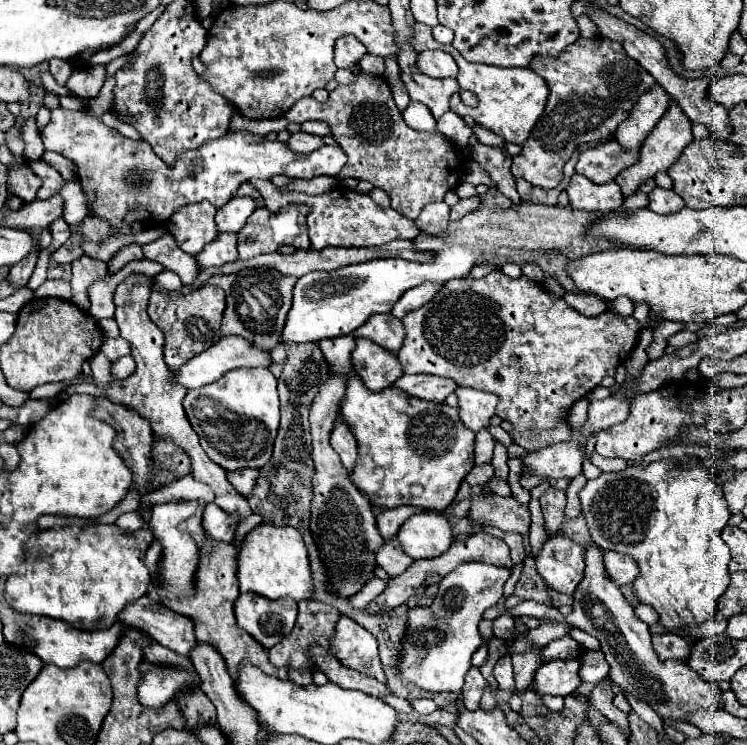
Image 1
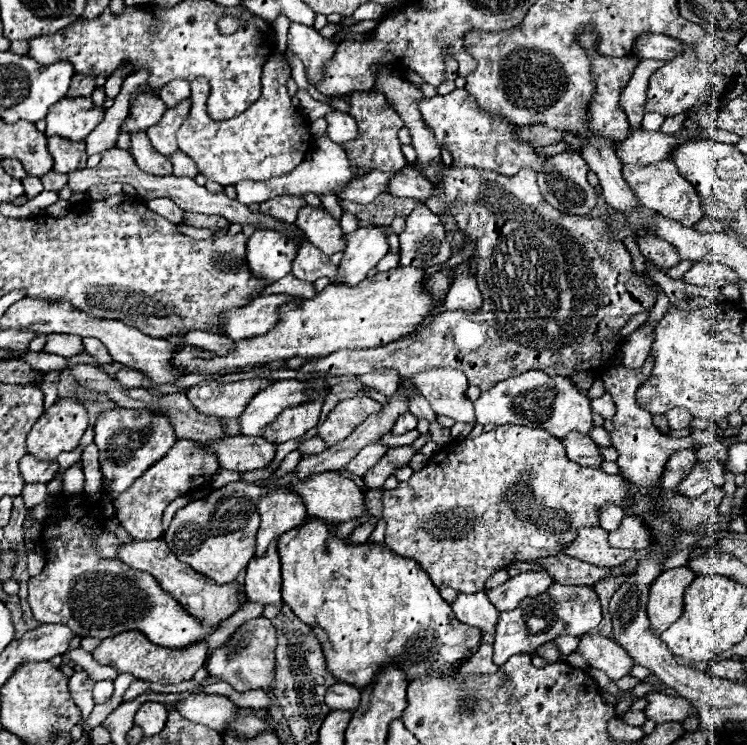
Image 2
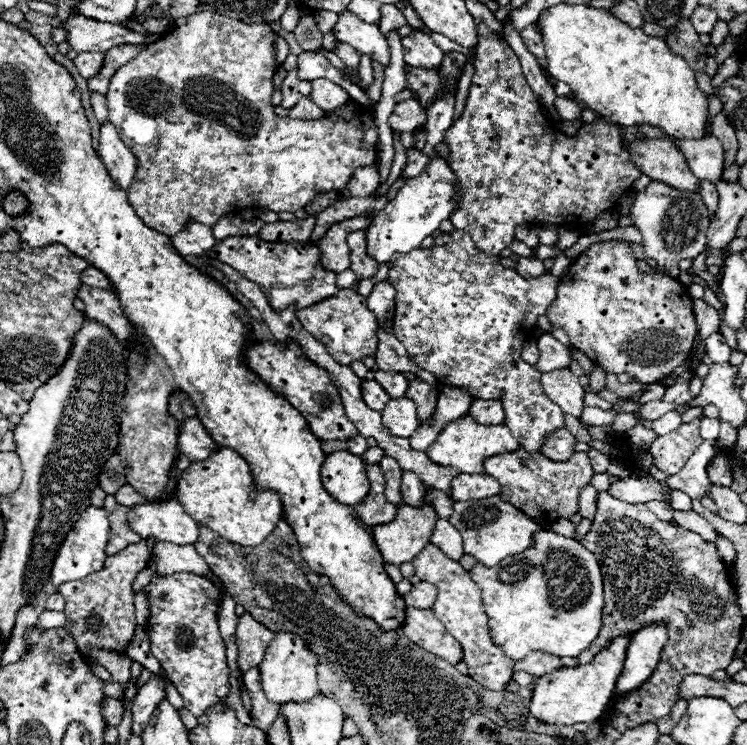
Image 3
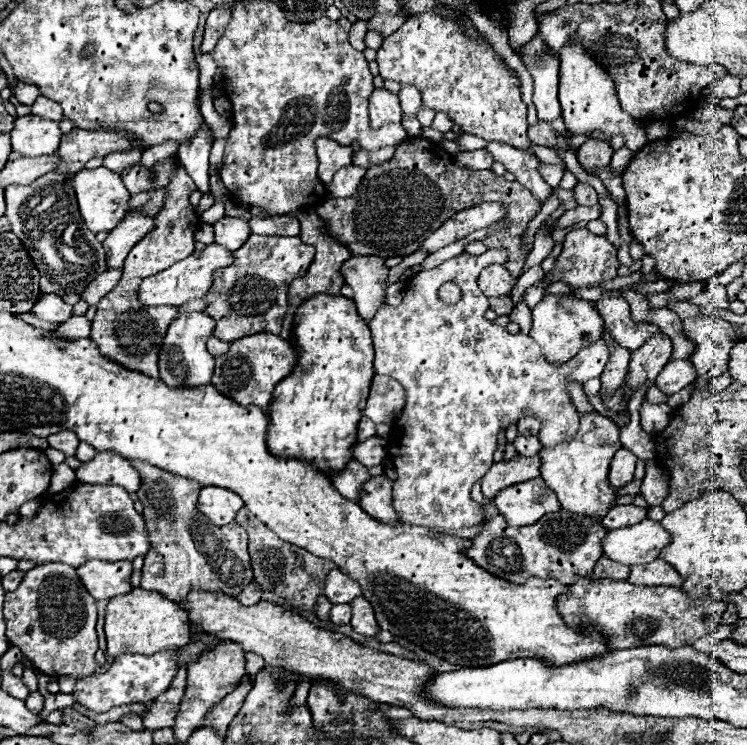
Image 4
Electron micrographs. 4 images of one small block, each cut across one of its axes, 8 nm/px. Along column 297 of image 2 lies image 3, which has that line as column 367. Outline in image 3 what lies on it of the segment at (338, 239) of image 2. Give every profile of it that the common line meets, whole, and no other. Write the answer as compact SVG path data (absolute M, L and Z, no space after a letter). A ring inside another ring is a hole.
M358 216L358 220L342 220L328 228L328 232L322 236L322 240L312 242L320 250L320 266L330 272L344 272L350 268L350 250L346 244L348 232L368 228L372 220L366 220L364 216Z

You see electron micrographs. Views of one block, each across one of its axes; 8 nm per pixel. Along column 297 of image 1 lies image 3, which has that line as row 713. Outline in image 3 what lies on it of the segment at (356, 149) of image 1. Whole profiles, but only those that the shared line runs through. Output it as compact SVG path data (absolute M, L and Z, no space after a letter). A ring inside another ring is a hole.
M106 698L104 700L102 716L104 716L108 726L118 726L120 720L122 720L122 714L124 714L124 708L122 708L120 700L116 700L116 698Z

